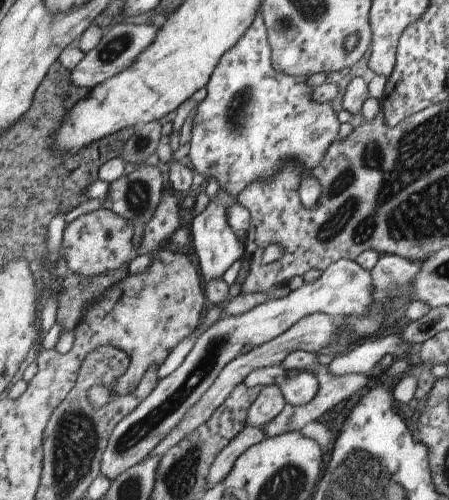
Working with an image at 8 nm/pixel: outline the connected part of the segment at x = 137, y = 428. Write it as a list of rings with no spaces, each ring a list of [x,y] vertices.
[[[338,259],[327,266],[315,282],[303,284],[282,298],[270,297],[266,302],[239,315],[221,315],[198,336],[182,363],[159,380],[150,394],[114,426],[100,457],[99,473],[111,481],[148,456],[183,414],[210,388],[226,363],[240,354],[243,346],[255,347],[269,341],[310,313],[323,312],[331,318],[365,315],[372,302],[371,282],[369,270],[360,268],[356,261]]]

